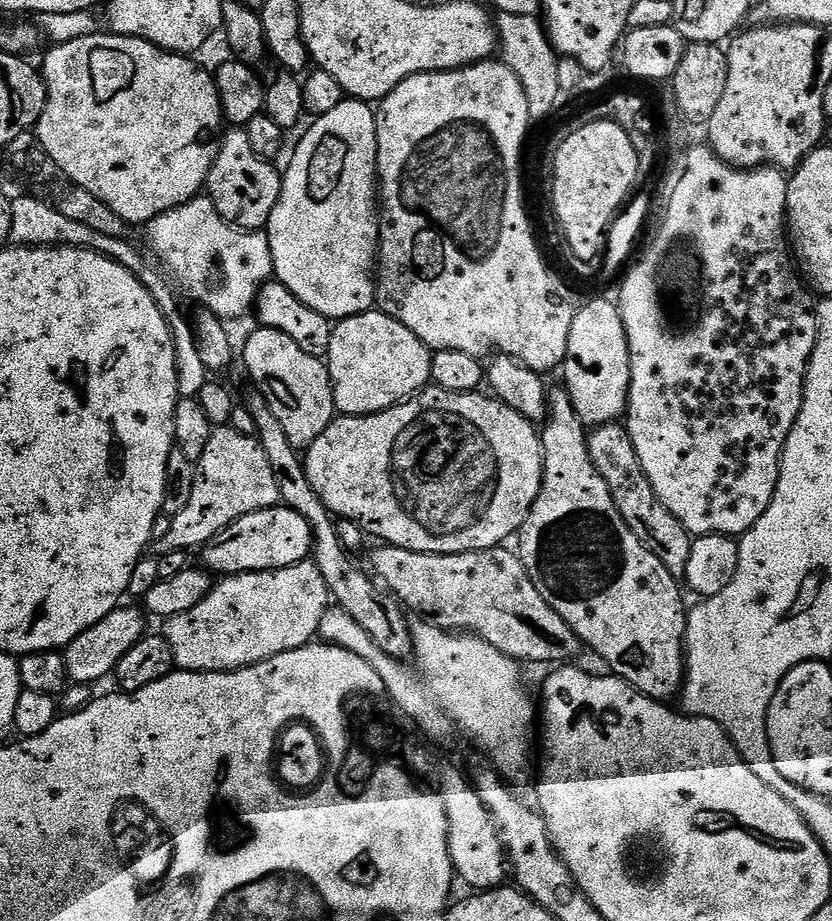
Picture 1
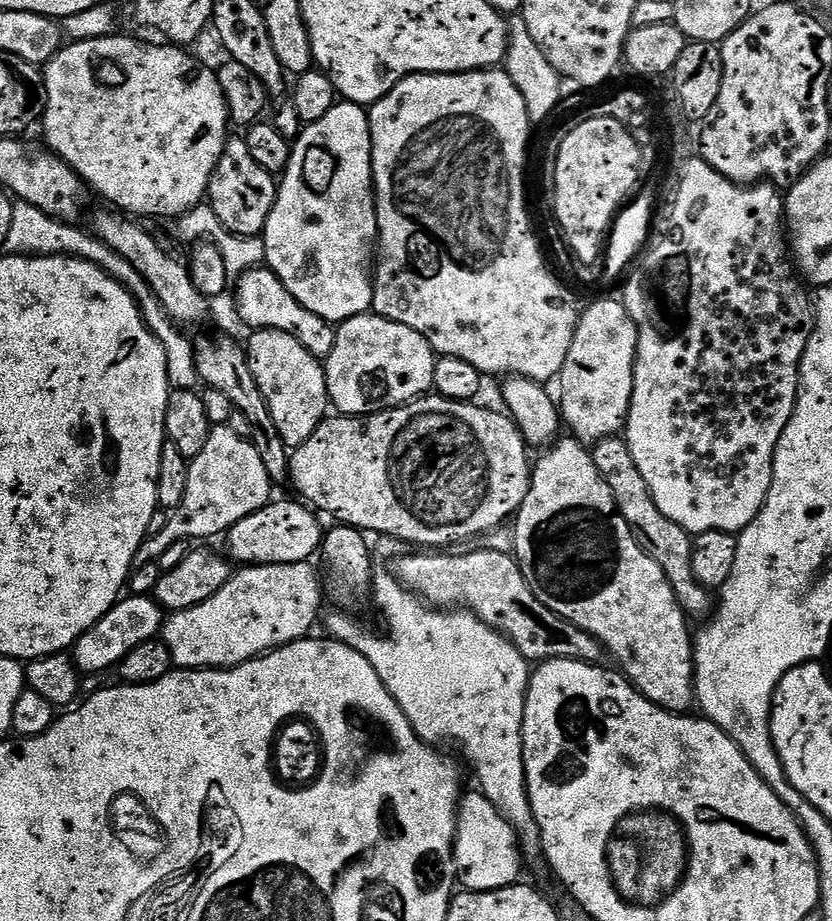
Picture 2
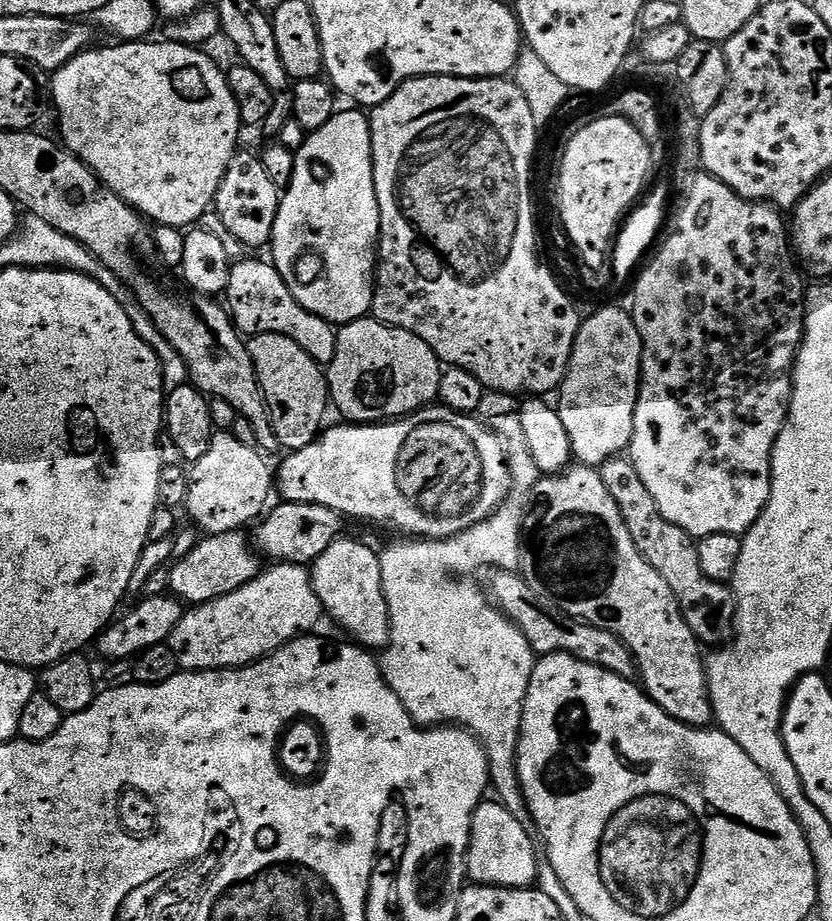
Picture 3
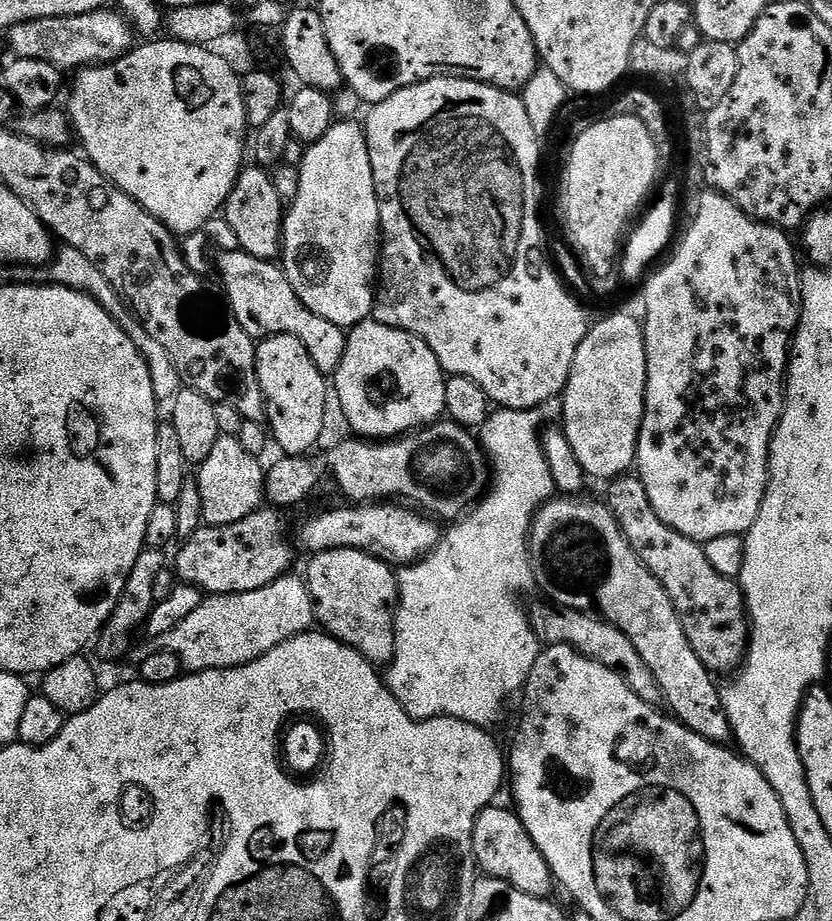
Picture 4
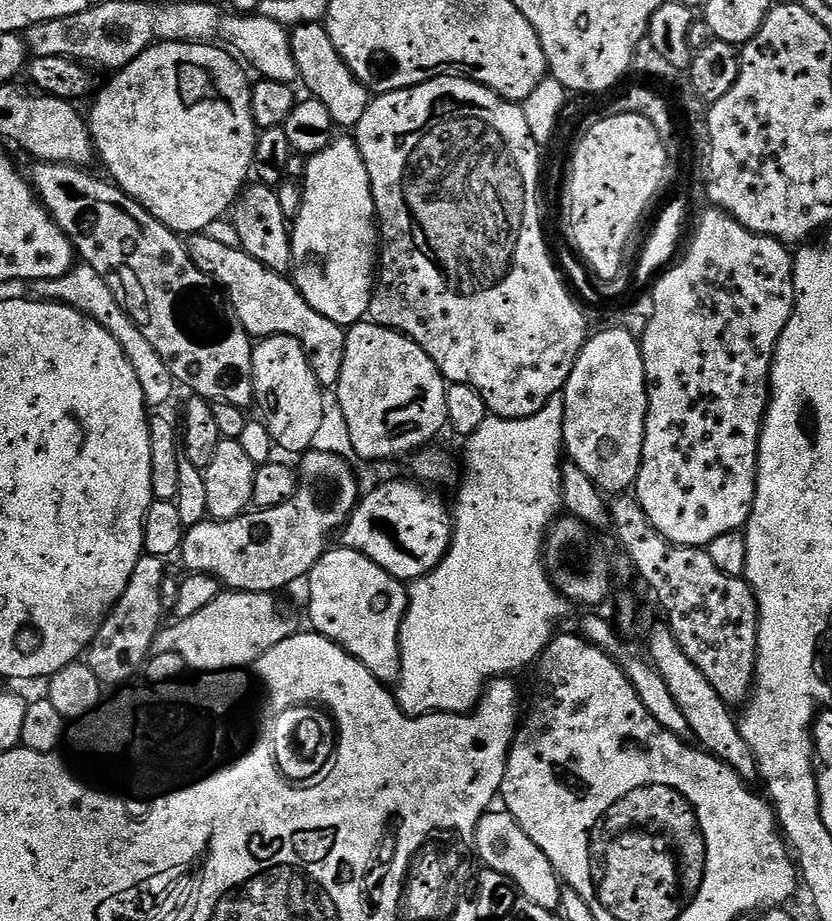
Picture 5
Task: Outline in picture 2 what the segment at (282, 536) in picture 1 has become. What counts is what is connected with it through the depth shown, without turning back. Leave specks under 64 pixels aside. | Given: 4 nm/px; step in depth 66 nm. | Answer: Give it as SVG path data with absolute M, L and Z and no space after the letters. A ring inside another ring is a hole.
M295 499L278 500L269 503L261 512L247 516L227 532L229 552L227 555L237 565L302 564L311 561L313 559L311 556L321 551L322 541L326 535L325 529L323 527L320 529L321 517L311 507Z

